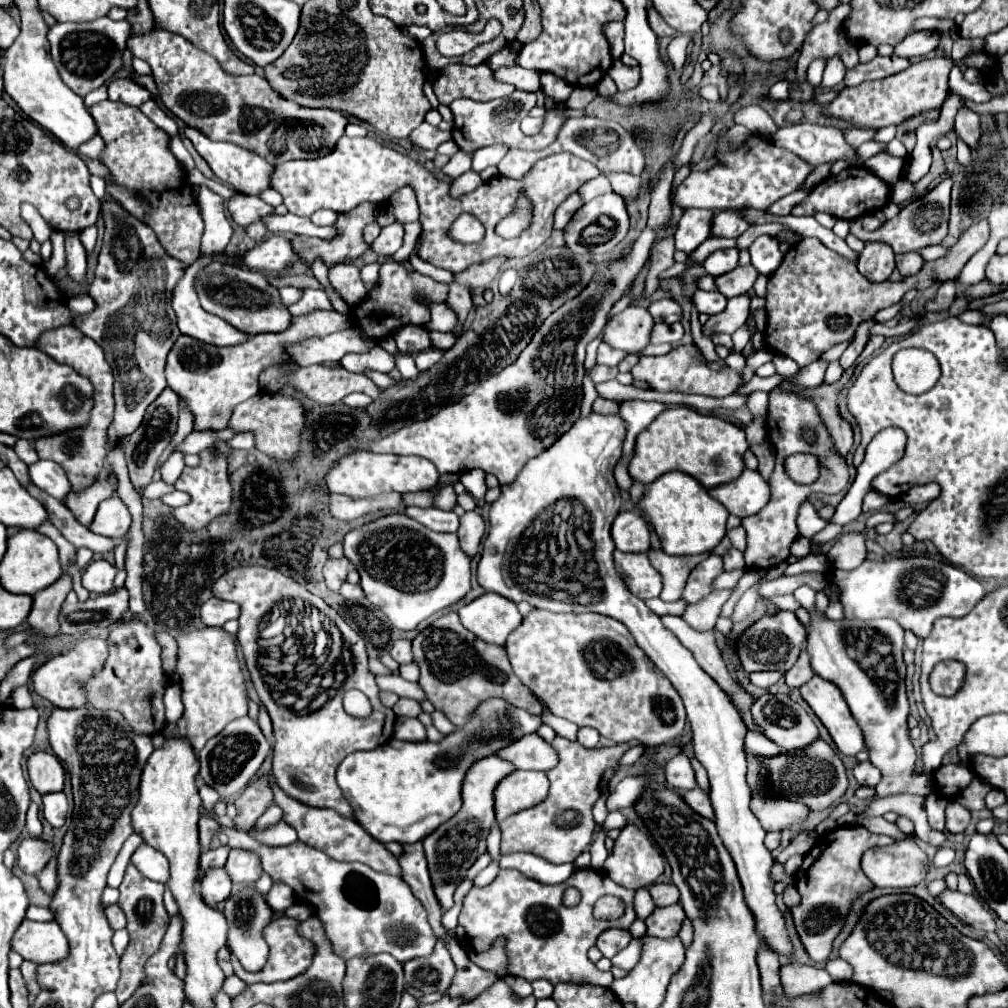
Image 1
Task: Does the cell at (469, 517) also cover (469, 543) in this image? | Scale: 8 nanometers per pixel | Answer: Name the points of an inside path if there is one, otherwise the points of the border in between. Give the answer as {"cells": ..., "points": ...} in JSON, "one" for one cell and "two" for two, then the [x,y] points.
{"cells":"one","points":[[470,530]]}

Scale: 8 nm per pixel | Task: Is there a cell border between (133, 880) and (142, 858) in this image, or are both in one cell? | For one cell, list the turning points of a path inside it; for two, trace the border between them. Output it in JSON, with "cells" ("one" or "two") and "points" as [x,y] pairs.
{"cells":"two","points":[[129,863],[134,864],[146,878],[165,885]]}

